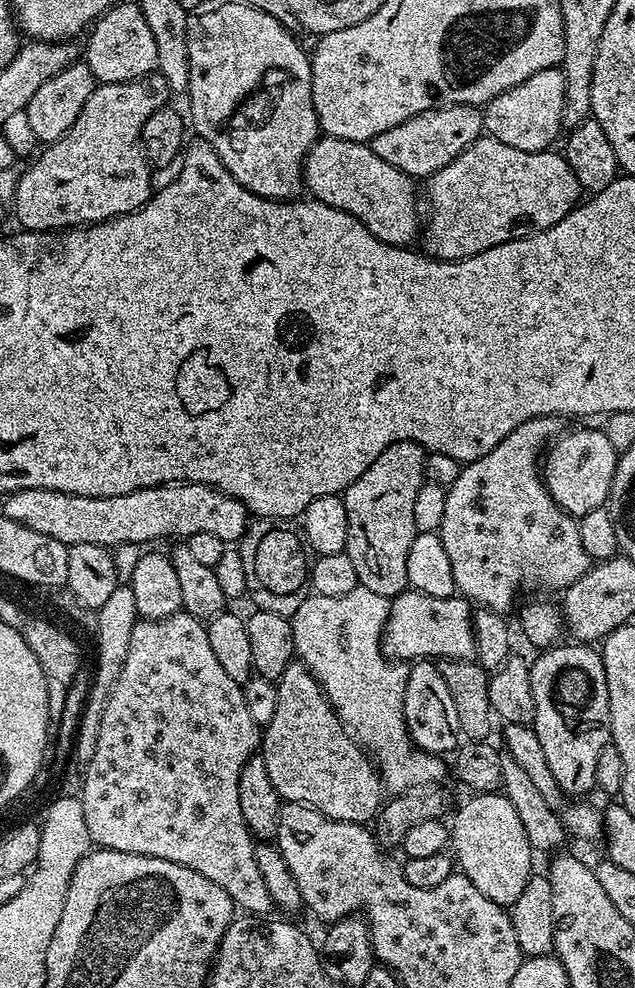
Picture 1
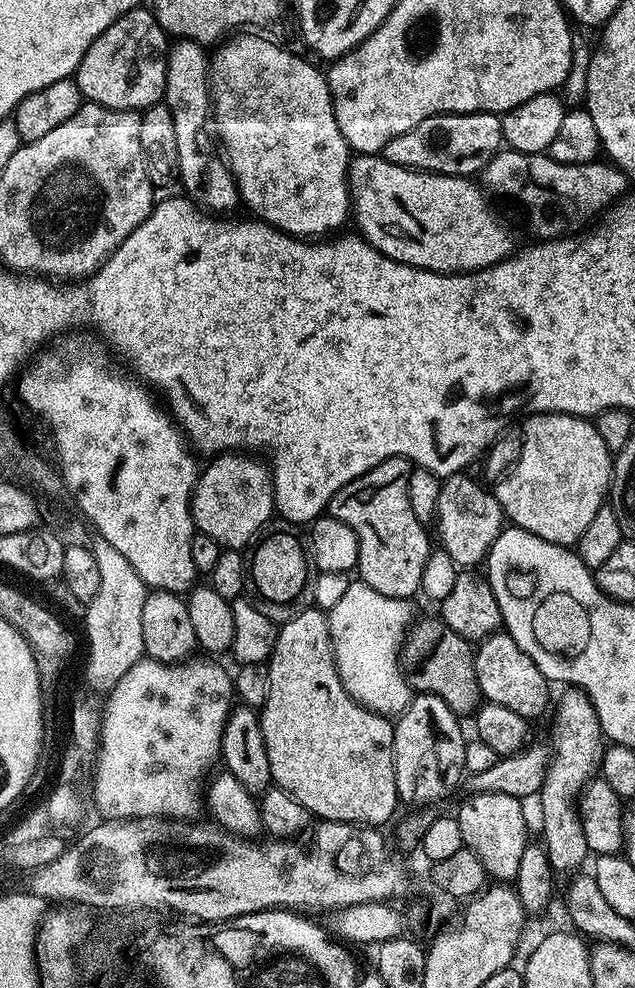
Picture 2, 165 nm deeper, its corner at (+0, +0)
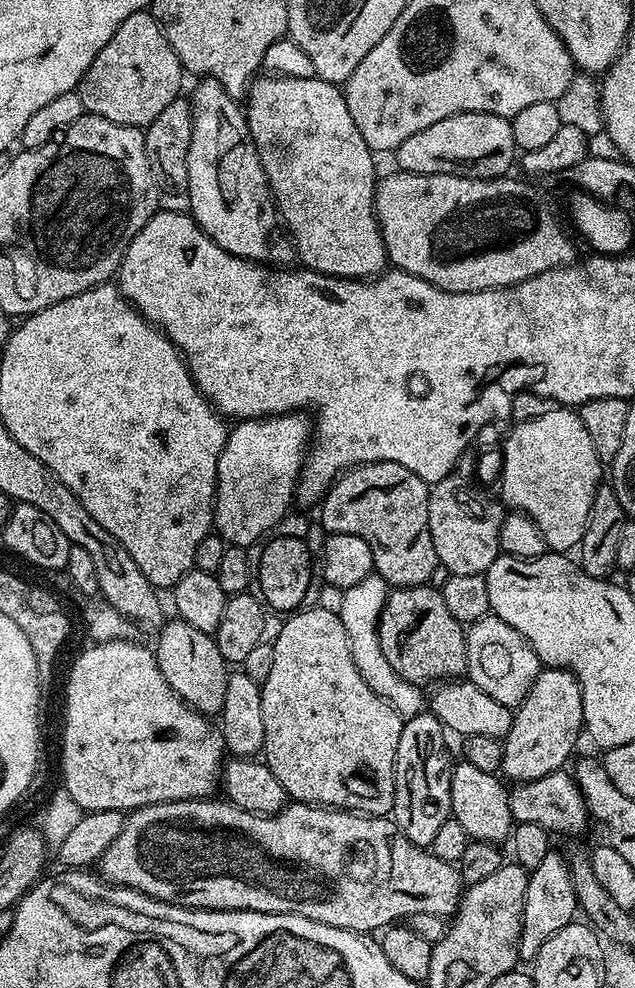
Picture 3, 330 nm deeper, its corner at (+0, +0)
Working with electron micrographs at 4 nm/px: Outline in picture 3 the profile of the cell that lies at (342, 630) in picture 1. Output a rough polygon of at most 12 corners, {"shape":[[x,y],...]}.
{"shape":[[373,574],[339,612],[366,686],[404,720],[426,696],[386,662],[378,638],[389,584]]}

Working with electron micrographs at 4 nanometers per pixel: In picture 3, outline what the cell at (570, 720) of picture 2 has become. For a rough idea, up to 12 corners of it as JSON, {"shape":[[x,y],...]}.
{"shape":[[549,851],[528,877],[521,961],[578,912],[569,861]]}

